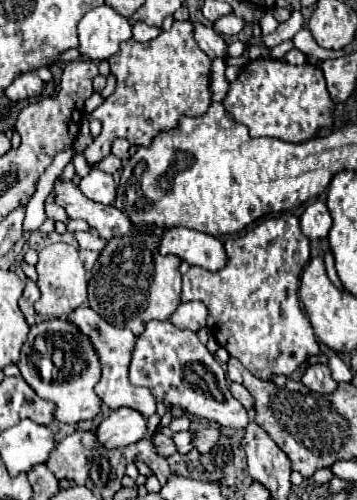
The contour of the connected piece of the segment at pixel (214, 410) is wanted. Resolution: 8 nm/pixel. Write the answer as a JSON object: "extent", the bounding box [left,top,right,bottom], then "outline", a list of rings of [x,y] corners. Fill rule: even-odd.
{"extent":[130,320,248,428],"outline":[[[150,320],[144,328],[144,332],[136,338],[134,350],[132,350],[132,362],[130,362],[130,382],[134,386],[146,386],[152,390],[156,402],[162,402],[166,408],[176,406],[182,408],[184,414],[192,414],[196,418],[206,418],[210,422],[218,422],[220,426],[228,428],[246,428],[248,424],[248,412],[246,408],[230,394],[230,386],[226,380],[226,372],[222,370],[220,362],[214,358],[214,354],[208,352],[208,348],[198,340],[198,334],[192,330],[182,330],[174,326],[170,320]]]}

